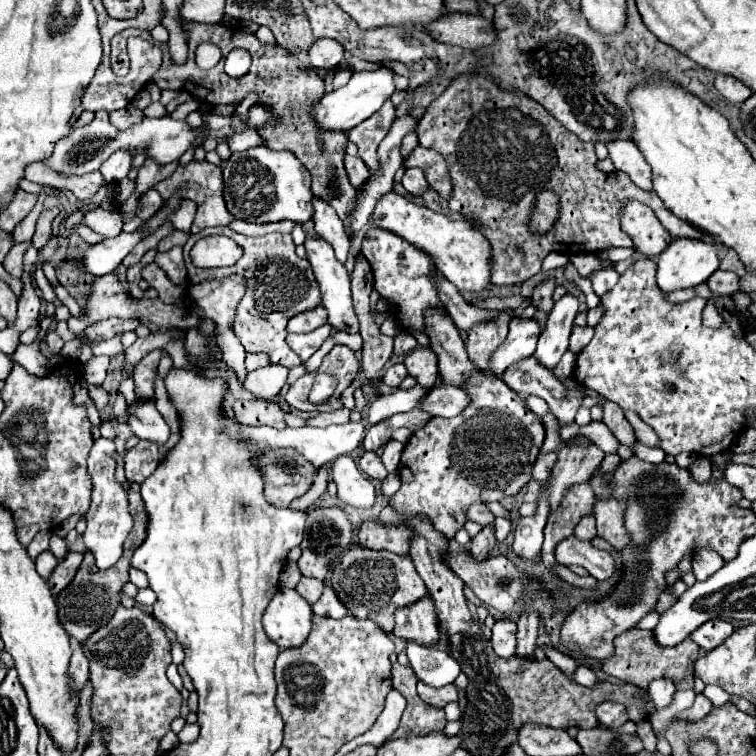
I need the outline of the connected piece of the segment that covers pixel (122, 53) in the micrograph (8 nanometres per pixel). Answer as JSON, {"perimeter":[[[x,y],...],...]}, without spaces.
{"perimeter":[[[124,30],[120,34],[116,34],[112,38],[112,70],[118,74],[118,76],[124,76],[128,72],[128,54],[126,54],[126,40],[130,36],[140,36],[140,38],[146,38],[150,40],[150,34],[148,32],[142,32],[142,30]]]}

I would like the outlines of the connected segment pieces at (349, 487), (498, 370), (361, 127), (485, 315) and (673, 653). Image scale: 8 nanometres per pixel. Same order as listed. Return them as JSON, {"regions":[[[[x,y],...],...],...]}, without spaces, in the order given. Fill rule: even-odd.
{"regions":[[[[340,456],[332,462],[332,480],[338,486],[338,498],[362,510],[372,510],[376,506],[376,488],[368,476],[364,476],[352,456]]],[[[514,316],[510,322],[510,334],[506,338],[506,342],[496,350],[496,354],[492,356],[492,374],[500,376],[512,362],[524,358],[524,356],[532,356],[540,338],[540,322],[536,318],[520,318]]],[[[388,98],[384,106],[374,112],[368,120],[358,124],[356,128],[348,130],[348,138],[358,146],[358,156],[364,160],[368,168],[378,168],[378,158],[376,158],[376,148],[388,134],[392,122],[394,122],[394,104]]],[[[448,280],[440,282],[440,300],[444,302],[446,312],[450,314],[450,318],[458,326],[458,330],[464,330],[464,332],[472,330],[474,324],[490,322],[500,314],[498,310],[480,308],[480,306],[474,306],[472,302],[466,302],[462,298],[462,294],[456,290],[456,286],[452,286],[452,282],[448,282]]],[[[632,628],[632,630],[626,630],[624,634],[616,636],[614,646],[616,646],[616,652],[608,662],[602,664],[602,672],[606,672],[608,676],[626,680],[638,688],[646,688],[656,678],[666,678],[666,680],[672,680],[674,684],[682,682],[688,668],[700,656],[700,652],[698,652],[700,648],[696,646],[696,642],[692,642],[692,638],[686,638],[678,646],[668,648],[668,646],[658,644],[654,630],[640,630],[640,628]]]]}

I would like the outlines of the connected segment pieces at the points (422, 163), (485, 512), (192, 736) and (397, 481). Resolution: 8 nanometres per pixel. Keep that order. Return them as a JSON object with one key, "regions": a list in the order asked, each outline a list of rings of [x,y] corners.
{"regions":[[[[416,146],[416,150],[412,150],[412,154],[408,158],[404,158],[404,166],[416,166],[422,168],[430,186],[446,200],[448,198],[448,190],[450,190],[450,178],[448,178],[448,166],[444,162],[444,158],[430,148],[424,146]]],[[[472,504],[472,506],[468,508],[468,512],[466,512],[466,520],[472,520],[472,522],[476,522],[476,524],[480,524],[480,526],[486,526],[486,524],[494,522],[494,516],[490,514],[490,510],[488,510],[484,504],[480,504],[480,506]]],[[[194,722],[194,724],[186,724],[184,730],[178,734],[178,738],[180,738],[180,742],[194,742],[198,738],[198,734],[200,734],[200,726],[198,726],[198,722]]],[[[398,471],[393,473],[389,473],[387,477],[382,482],[382,492],[386,494],[386,496],[392,496],[394,492],[401,486],[401,478],[399,476]]]]}

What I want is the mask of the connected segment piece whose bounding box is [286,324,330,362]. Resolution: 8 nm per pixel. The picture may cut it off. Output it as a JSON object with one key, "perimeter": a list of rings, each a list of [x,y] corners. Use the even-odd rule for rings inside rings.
{"perimeter":[[[324,324],[308,334],[288,334],[286,342],[302,358],[302,362],[306,362],[328,336],[330,336],[330,324]]]}

